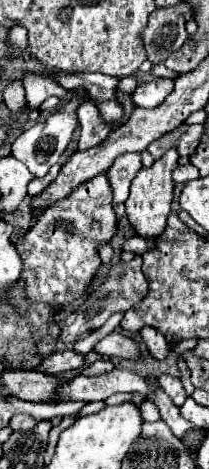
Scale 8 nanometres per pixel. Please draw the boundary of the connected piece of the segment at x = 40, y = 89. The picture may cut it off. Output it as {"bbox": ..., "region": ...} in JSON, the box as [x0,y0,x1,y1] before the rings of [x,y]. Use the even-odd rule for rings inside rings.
{"bbox":[23,72,69,108],"region":[[[25,72],[23,86],[25,86],[25,102],[27,102],[29,108],[39,108],[39,104],[47,96],[63,98],[65,94],[69,94],[67,90],[57,86],[51,78],[47,78],[43,74],[33,74],[33,72]]]}

